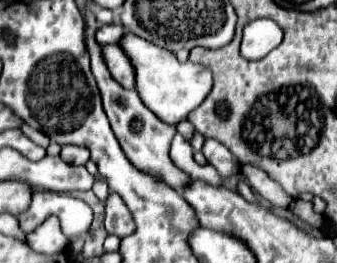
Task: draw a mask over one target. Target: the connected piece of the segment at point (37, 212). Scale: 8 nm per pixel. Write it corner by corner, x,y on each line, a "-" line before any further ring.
37,190
33,192
31,206
23,214
19,214
19,226
25,234
29,234
37,226
41,226
49,216
59,218
61,232
69,240
75,240
81,234
87,234
93,220
93,212
85,202
59,192

